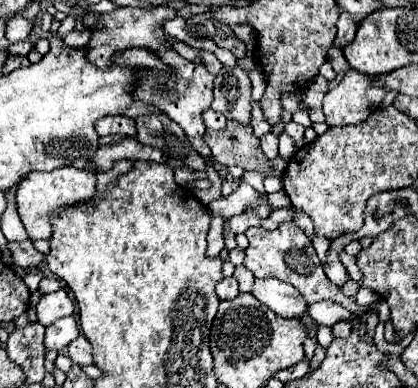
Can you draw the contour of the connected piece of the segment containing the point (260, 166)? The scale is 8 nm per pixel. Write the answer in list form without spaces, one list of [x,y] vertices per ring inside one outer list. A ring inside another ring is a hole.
[[[228,121],[224,131],[206,129],[204,141],[212,149],[212,157],[222,165],[238,165],[244,171],[272,171],[284,169],[282,161],[268,161],[260,149],[260,139],[254,135],[252,125],[240,127],[240,123]]]

